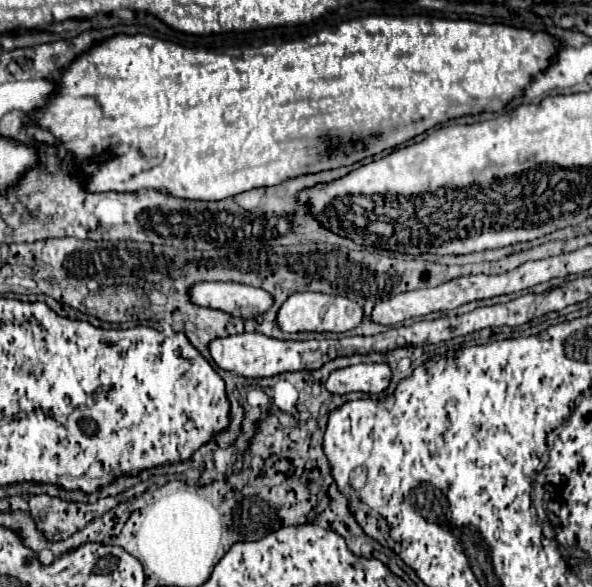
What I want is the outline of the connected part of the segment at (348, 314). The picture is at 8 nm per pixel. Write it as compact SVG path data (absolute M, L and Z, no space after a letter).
M320 292L292 294L276 314L276 326L282 332L348 332L356 328L364 312L354 300L342 296L326 296Z

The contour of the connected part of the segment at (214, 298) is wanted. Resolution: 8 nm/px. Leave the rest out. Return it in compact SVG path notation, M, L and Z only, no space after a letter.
M198 282L190 286L190 302L238 318L256 318L272 306L272 296L262 288L236 282Z

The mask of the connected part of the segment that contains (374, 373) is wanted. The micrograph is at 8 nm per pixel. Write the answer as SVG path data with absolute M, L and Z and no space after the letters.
M356 364L346 366L342 370L334 370L326 380L326 390L332 394L348 394L348 392L366 392L380 394L390 384L390 368L388 364Z

